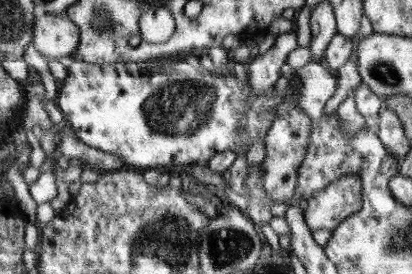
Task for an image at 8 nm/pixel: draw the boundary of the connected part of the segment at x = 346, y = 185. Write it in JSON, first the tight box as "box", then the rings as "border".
{"box":[305,172,363,232],"border":[[[351,172],[339,178],[339,182],[329,184],[307,203],[305,220],[312,232],[334,231],[347,216],[363,207],[363,180],[359,174]]]}

